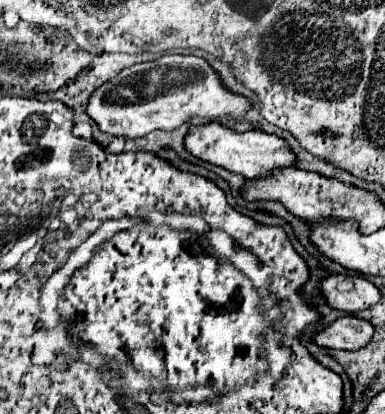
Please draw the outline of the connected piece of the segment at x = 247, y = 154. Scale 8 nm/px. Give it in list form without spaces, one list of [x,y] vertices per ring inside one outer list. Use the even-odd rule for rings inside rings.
[[[206,123],[206,125],[192,125],[184,137],[184,147],[190,155],[200,161],[224,167],[232,173],[238,173],[246,179],[254,179],[260,175],[268,175],[276,167],[290,167],[294,165],[294,153],[290,151],[288,143],[276,135],[268,135],[262,131],[244,131],[238,133],[228,129],[220,123]]]

